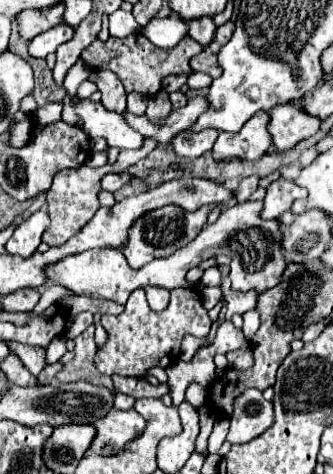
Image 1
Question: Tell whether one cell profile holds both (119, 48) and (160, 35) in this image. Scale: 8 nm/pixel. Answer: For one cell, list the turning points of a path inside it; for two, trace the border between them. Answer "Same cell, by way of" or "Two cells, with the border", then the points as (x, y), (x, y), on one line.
Two cells, with the border (142, 32), (151, 43), (163, 49), (172, 49), (185, 37), (189, 36)

